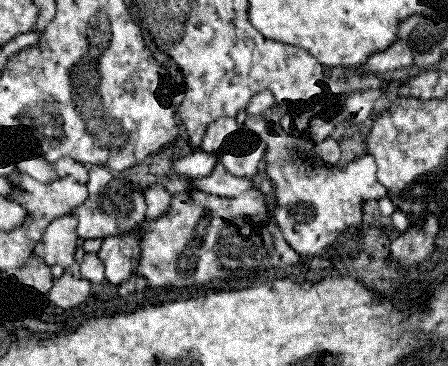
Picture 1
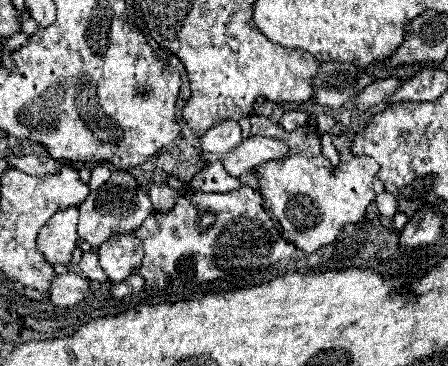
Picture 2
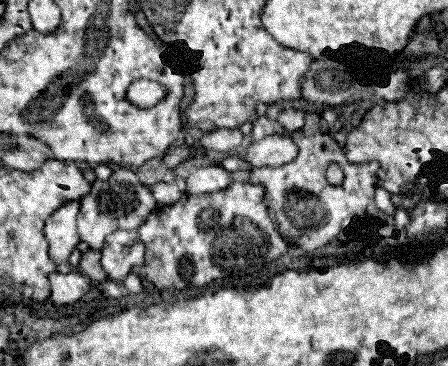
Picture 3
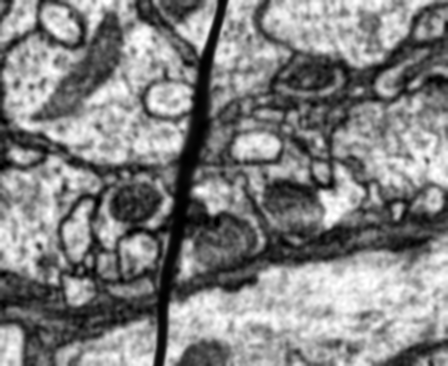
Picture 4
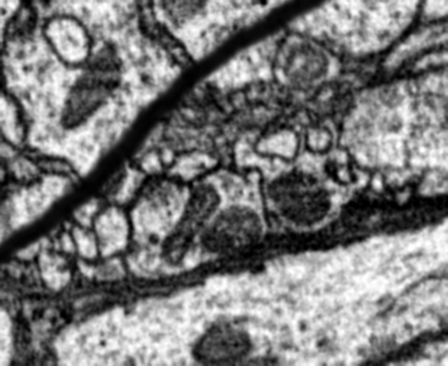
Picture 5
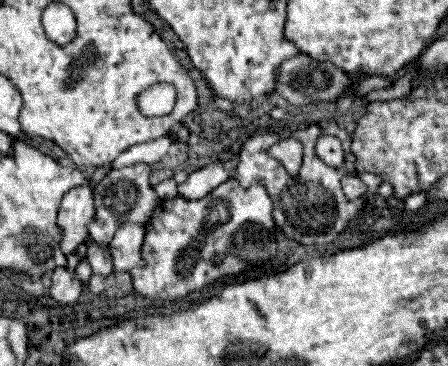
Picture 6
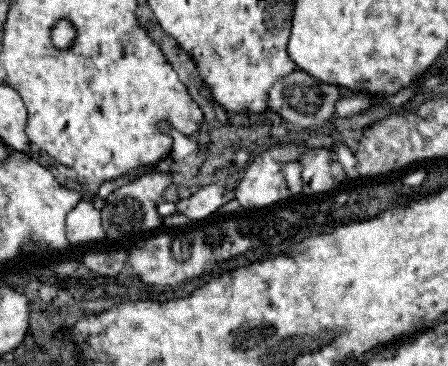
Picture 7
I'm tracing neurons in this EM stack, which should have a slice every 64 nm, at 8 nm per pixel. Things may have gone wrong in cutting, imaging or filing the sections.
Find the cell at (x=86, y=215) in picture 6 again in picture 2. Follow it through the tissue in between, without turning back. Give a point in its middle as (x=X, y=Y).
(x=57, y=241)

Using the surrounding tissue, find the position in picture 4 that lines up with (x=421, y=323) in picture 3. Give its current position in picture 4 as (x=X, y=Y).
(x=411, y=321)

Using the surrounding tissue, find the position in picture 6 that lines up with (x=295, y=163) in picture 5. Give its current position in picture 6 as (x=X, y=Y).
(x=301, y=171)

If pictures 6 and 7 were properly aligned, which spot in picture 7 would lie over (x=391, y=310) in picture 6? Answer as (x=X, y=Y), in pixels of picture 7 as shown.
(x=388, y=293)

